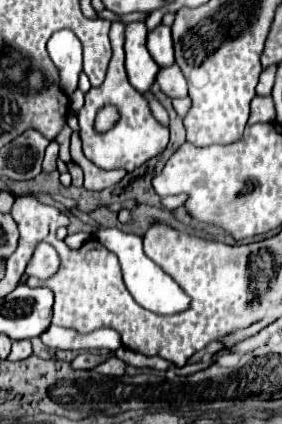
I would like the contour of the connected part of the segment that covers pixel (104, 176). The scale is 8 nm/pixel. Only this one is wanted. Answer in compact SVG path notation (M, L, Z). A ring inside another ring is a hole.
M73 133L73 161L83 169L85 173L85 187L91 189L91 191L101 191L105 187L111 187L115 183L119 183L123 177L125 177L125 169L113 169L113 171L105 171L105 169L99 169L97 165L93 165L85 155L83 155L83 149L81 149L81 137L79 133Z

